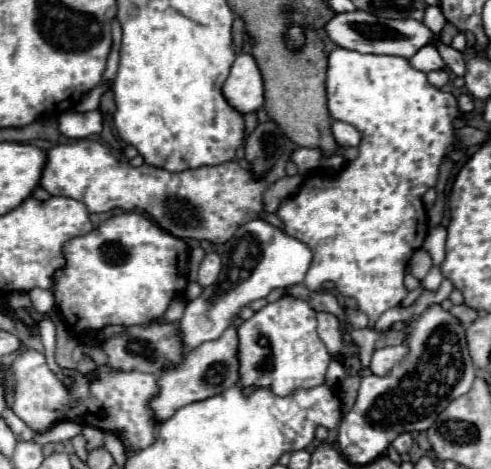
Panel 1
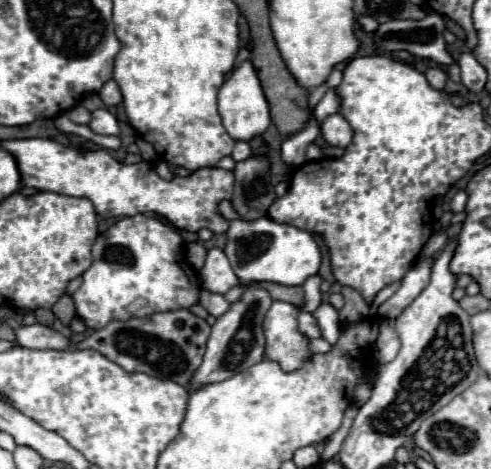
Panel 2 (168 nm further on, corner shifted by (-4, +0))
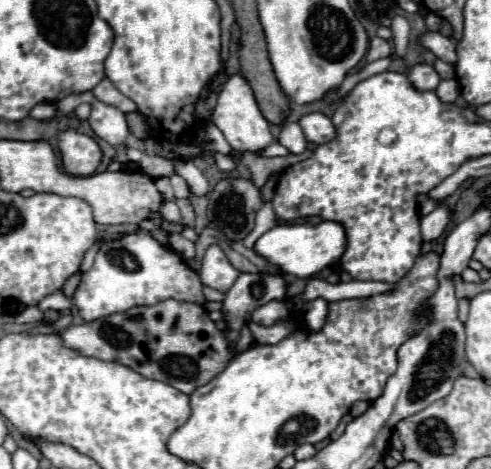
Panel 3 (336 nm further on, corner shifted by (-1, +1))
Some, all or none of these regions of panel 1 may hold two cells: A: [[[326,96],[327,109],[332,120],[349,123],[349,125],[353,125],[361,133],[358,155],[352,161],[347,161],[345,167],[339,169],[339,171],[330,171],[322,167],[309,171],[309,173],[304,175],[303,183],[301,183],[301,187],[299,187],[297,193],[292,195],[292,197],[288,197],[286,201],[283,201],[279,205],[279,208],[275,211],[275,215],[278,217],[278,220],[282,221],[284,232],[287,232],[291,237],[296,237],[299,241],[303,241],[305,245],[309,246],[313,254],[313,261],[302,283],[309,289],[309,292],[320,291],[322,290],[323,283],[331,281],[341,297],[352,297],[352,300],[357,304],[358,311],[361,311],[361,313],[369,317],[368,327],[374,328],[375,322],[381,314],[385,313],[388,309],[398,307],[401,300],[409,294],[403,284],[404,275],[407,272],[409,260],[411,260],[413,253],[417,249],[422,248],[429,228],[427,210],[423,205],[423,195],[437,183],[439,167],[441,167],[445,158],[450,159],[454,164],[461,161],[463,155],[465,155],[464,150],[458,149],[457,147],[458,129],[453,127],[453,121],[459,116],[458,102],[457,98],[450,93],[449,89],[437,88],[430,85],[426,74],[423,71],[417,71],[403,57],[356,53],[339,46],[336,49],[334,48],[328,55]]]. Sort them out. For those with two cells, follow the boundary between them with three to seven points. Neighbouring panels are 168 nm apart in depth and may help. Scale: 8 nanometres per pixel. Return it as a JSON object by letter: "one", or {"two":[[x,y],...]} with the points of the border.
{"A":"one"}

